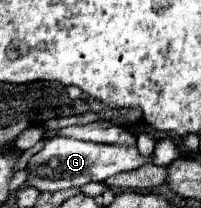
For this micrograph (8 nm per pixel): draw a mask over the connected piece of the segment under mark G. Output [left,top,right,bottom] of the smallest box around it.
[25,137,151,191]

